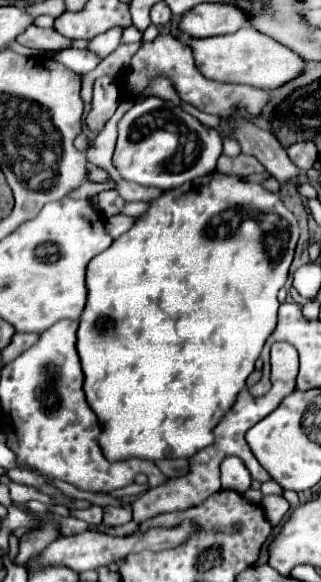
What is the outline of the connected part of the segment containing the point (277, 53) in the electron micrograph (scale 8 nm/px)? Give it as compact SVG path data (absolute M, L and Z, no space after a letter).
M245 26L235 34L211 36L211 38L185 38L185 44L193 52L195 66L203 76L215 82L249 84L263 90L279 88L303 70L303 58L273 38L261 34L253 26Z

